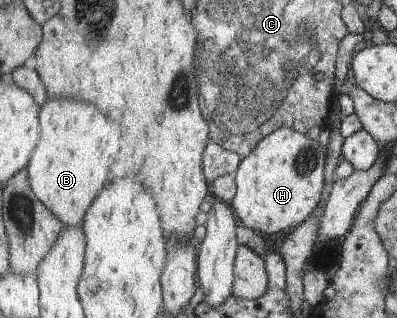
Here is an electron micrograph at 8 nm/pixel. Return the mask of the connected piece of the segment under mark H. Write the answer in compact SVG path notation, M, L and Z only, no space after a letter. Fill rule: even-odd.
M281 126L277 131L265 136L248 156L243 157L237 172L237 193L232 202L240 224L266 234L288 233L290 228L299 227L323 200L326 183L327 152L318 137L310 138L289 126Z

